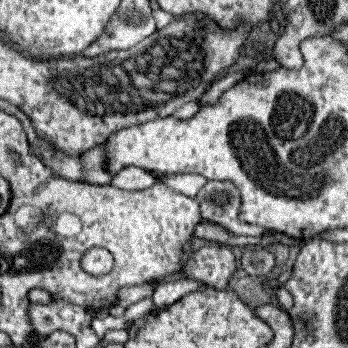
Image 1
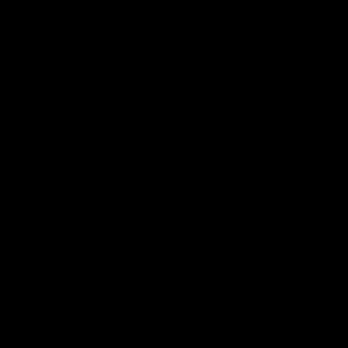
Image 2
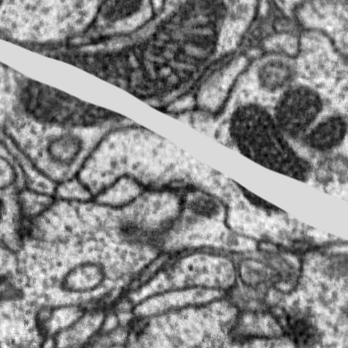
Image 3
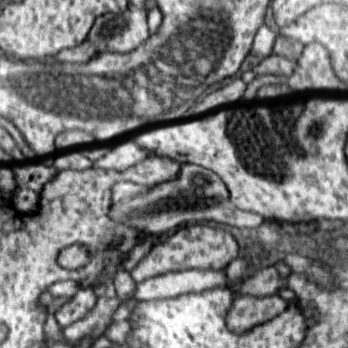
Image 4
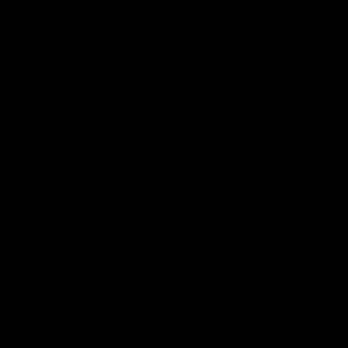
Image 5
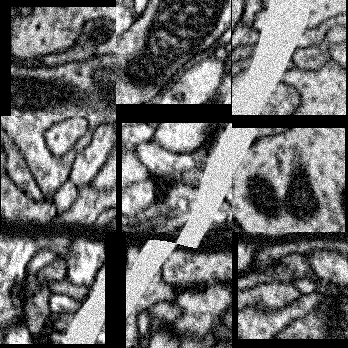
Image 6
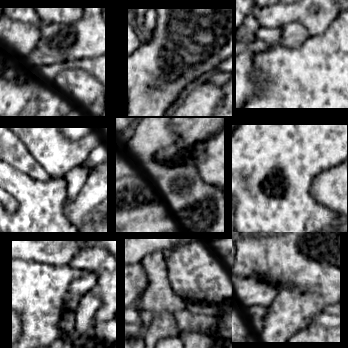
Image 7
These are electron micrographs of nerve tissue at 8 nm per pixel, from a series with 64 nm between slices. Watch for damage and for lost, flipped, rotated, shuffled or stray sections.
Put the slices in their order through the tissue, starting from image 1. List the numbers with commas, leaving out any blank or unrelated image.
1, 3, 4, 6, 7

